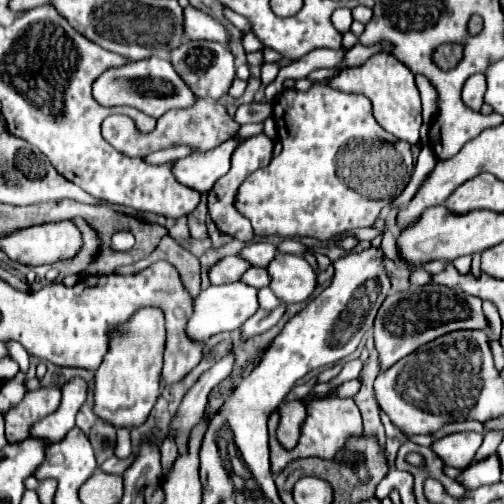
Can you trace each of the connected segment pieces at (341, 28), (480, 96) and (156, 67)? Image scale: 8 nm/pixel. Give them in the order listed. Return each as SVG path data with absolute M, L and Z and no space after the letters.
M338 8L334 14L332 14L334 18L332 18L332 22L334 22L334 26L336 26L336 30L338 32L347 32L350 30L351 24L353 22L352 12L350 12L350 8Z
M484 74L470 76L470 80L464 84L464 90L462 90L464 104L470 106L472 110L480 110L480 106L484 104L484 88L486 88Z
M148 58L148 60L140 60L140 62L130 62L122 68L106 70L94 82L92 96L102 106L126 104L126 106L134 106L134 108L142 110L144 114L148 114L152 118L160 118L168 110L190 108L198 100L192 94L192 90L188 88L188 84L184 84L184 80L180 80L180 76L172 68L172 64L164 58Z

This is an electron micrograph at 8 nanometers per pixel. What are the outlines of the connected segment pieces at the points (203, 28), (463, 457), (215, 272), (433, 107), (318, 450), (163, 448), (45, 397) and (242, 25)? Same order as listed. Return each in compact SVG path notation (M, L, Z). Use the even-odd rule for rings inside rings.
M188 6L184 10L184 18L186 18L186 36L192 40L216 40L220 44L228 44L230 42L230 32L216 22L212 16L208 16L206 12L200 12L198 8Z
M458 432L458 434L450 434L446 438L436 440L432 450L446 462L446 466L466 468L472 462L480 444L482 444L480 434L476 434L476 432Z
M226 256L222 260L218 260L212 270L210 270L210 282L212 284L230 284L230 282L238 282L240 276L250 268L252 264L248 264L248 260L240 258L240 256Z
M418 76L416 78L416 84L418 84L418 90L422 94L422 116L424 116L424 124L430 124L432 118L436 116L436 110L438 110L438 92L436 88L432 86L432 82L426 78L426 76Z
M330 398L330 400L316 400L316 402L308 402L308 418L302 424L302 434L300 434L300 442L294 450L284 450L278 440L276 440L276 426L278 426L278 412L274 412L268 420L268 428L270 428L270 450L272 450L272 472L280 472L288 462L296 460L296 458L308 458L308 456L318 456L318 458L326 458L332 460L334 454L344 448L348 436L360 436L362 430L362 418L360 418L360 410L354 404L352 398Z
M166 438L166 440L160 444L160 454L162 454L162 476L166 476L166 474L172 470L172 464L174 464L174 460L176 460L176 456L178 456L174 440Z
M46 386L38 392L26 392L24 400L6 412L6 438L10 442L22 442L34 422L56 412L60 406L60 388Z
M223 5L223 12L226 18L234 25L236 28L240 28L244 34L252 32L252 24L248 24L248 20L235 12L232 12L226 5Z

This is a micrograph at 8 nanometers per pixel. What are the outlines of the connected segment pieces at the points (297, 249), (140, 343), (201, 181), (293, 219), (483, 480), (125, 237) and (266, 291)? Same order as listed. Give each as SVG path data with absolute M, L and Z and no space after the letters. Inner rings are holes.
M284 240L278 244L280 252L288 252L288 254L298 254L298 256L304 256L306 254L306 246L298 240Z
M158 308L138 310L128 324L118 328L110 350L94 378L94 414L116 428L142 426L160 396L160 370L164 350L164 316Z
M230 138L208 152L194 152L188 158L176 160L172 172L182 184L204 194L230 170L230 156L240 142L242 138Z
M314 84L308 92L296 92L296 90L286 90L278 102L274 104L274 120L278 124L278 138L282 142L282 152L280 156L276 156L270 166L266 168L260 168L256 172L252 172L242 184L240 188L236 190L236 210L250 220L256 236L278 236L278 238L314 238L314 240L320 240L320 242L328 242L328 244L334 244L346 252L350 252L360 240L358 238L336 238L348 230L354 230L354 228L370 228L374 226L374 222L380 218L380 212L384 206L388 206L394 198L398 198L402 194L402 190L406 188L408 180L410 180L410 174L414 170L414 162L412 162L412 152L400 152L402 148L398 146L398 138L388 134L372 116L372 104L366 96L360 96L360 94L344 94L328 84Z
M490 456L478 464L472 464L462 476L456 478L460 484L464 484L468 490L480 488L486 484L494 484L500 480L500 462L498 456Z
M116 232L112 238L112 248L130 250L134 246L134 236L130 232Z
M262 288L260 290L260 308L264 310L274 310L276 306L280 306L282 302L276 298L276 294L270 288Z

